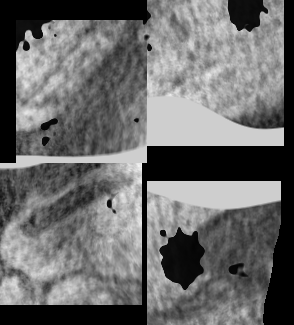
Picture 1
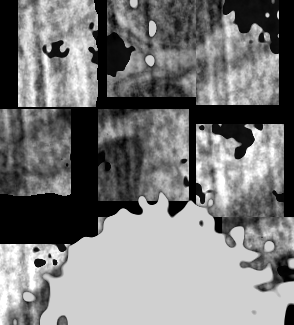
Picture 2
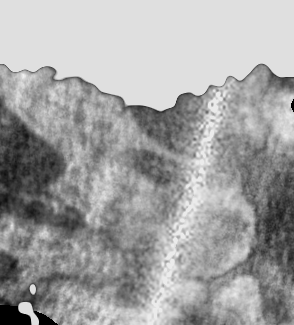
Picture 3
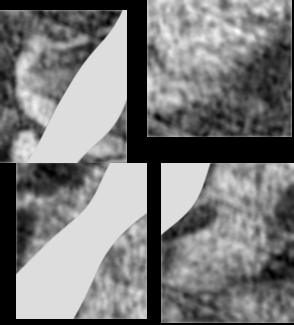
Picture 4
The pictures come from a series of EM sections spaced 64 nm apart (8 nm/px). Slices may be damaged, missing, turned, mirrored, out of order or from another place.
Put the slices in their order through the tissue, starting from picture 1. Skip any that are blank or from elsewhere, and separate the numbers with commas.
1, 4, 3, 2

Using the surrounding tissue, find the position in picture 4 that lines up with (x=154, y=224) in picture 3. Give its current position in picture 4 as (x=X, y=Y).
(x=186, y=266)

